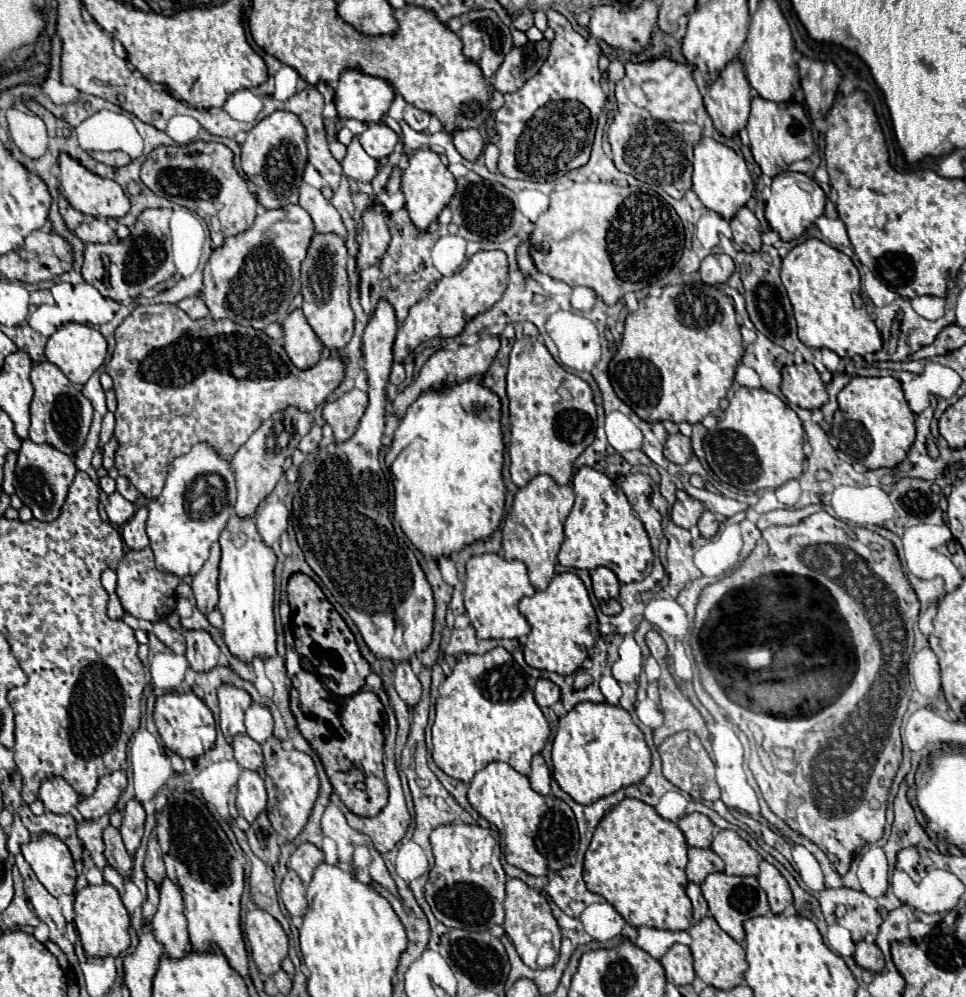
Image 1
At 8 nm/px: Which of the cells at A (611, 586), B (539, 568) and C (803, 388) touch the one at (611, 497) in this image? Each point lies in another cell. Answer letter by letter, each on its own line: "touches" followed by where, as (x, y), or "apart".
A: touches (610, 570)
B: touches (565, 520)
C: apart

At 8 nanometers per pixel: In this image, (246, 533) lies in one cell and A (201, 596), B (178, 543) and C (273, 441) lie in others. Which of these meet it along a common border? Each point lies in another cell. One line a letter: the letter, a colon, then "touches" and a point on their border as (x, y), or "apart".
A: touches (218, 572)
B: touches (224, 527)
C: touches (243, 515)

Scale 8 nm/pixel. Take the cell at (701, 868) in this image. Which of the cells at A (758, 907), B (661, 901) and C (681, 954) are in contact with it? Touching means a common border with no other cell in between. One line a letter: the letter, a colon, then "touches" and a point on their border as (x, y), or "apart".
A: touches (710, 874)
B: touches (686, 865)
C: apart

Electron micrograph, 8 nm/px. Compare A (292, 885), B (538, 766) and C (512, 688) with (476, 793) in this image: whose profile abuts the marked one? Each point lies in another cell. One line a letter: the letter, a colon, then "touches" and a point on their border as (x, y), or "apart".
A: apart
B: touches (535, 790)
C: touches (498, 761)

